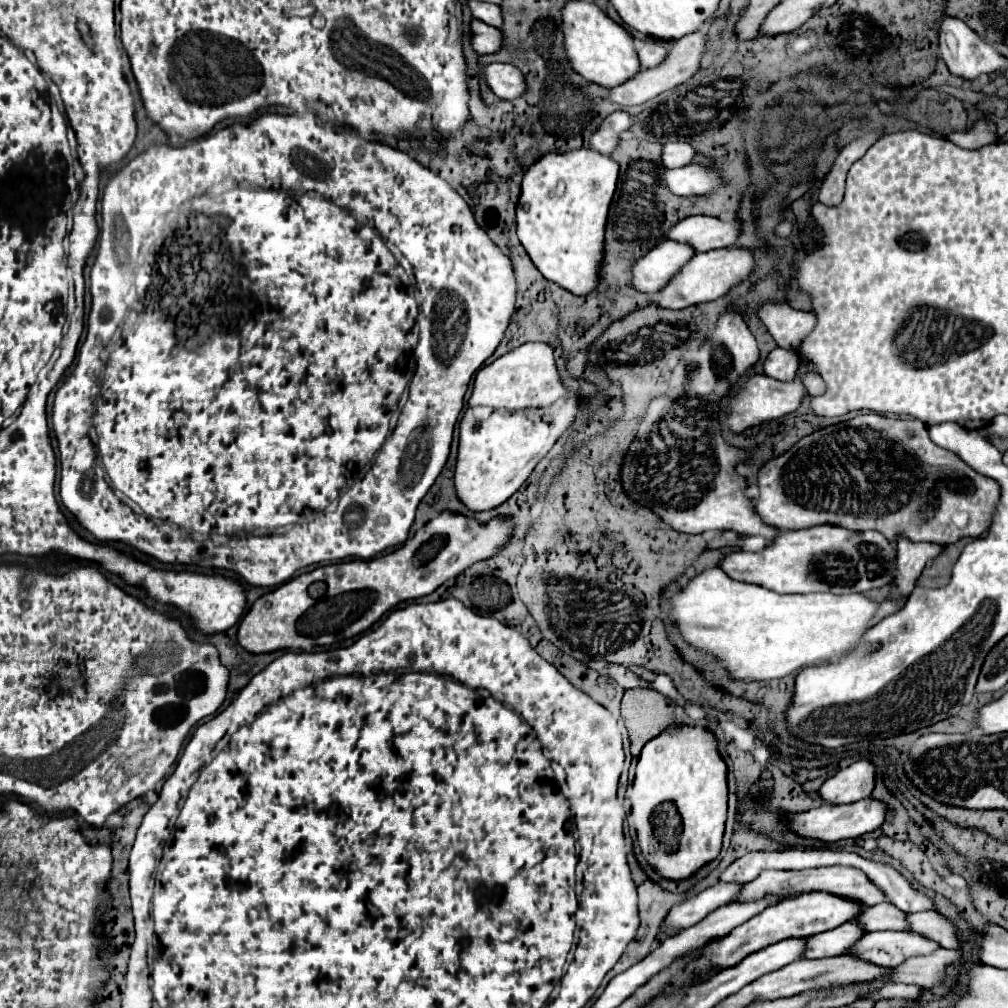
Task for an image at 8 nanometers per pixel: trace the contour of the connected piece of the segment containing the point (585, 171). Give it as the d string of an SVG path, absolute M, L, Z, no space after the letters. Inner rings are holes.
M592 148L568 150L562 154L556 152L544 154L524 172L520 200L516 208L516 234L520 244L526 248L530 260L546 280L580 296L594 290L594 286L598 284L598 266L602 264L604 258L604 228L608 208L616 190L616 182L618 182L618 164L610 156L602 156ZM558 182L566 184L564 196L548 196L558 186Z

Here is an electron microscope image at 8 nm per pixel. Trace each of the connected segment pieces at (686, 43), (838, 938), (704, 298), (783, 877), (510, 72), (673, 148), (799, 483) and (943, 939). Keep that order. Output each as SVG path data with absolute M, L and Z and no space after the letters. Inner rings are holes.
M694 32L680 40L666 42L666 48L668 48L668 56L662 64L658 64L658 68L642 68L638 72L638 76L632 76L630 80L622 82L618 88L610 88L608 98L622 106L636 106L636 104L648 102L650 98L666 92L666 90L672 90L672 88L684 84L700 68L700 60L702 60L702 54L706 48L706 36L702 32Z
M854 922L842 924L830 932L810 936L802 958L812 960L812 958L826 958L826 956L840 956L850 944L854 944L862 936L864 936L864 932Z
M722 248L722 250L710 250L710 252L694 254L692 260L688 264L684 264L670 278L670 282L658 292L658 296L654 298L654 304L658 308L682 310L688 306L702 304L702 302L712 302L712 300L724 296L740 280L748 278L754 268L756 268L756 256L744 248Z
M832 866L832 868L812 868L812 870L766 870L762 872L754 882L742 886L742 892L738 892L738 900L760 900L768 894L780 894L780 896L798 896L806 892L828 892L834 896L846 896L846 900L858 900L864 908L870 908L874 904L880 904L884 894L874 888L874 884L864 876L864 872L858 872L856 868L844 868L844 866Z
M488 64L482 68L482 72L490 90L502 100L518 98L526 90L522 72L518 72L518 68L512 64Z
M666 142L662 148L662 166L664 168L680 168L692 162L696 156L694 148L686 142Z
M858 414L848 422L820 428L798 440L784 454L768 460L758 472L760 498L754 502L764 524L778 530L798 530L820 524L834 524L854 532L882 532L892 548L902 536L912 542L934 542L940 546L960 538L982 536L992 522L992 512L1000 500L998 484L972 470L958 454L936 446L928 436L928 426L914 418L888 418L880 414Z
M916 912L916 914L906 914L910 920L910 932L918 932L920 936L926 936L940 944L942 948L958 948L960 942L956 938L956 928L952 926L950 920L940 916L938 912Z

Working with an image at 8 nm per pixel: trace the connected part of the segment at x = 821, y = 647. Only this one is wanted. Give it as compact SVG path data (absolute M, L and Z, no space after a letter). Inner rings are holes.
M706 568L700 574L696 574L694 578L690 578L690 582L680 592L674 594L672 604L670 604L670 622L676 624L680 636L686 640L686 644L690 644L698 652L704 652L704 654L712 656L714 662L720 664L730 674L732 680L740 680L740 682L746 682L746 680L750 680L750 682L762 682L762 680L772 680L772 678L784 678L784 676L796 672L796 670L800 670L806 664L820 664L824 660L834 660L838 656L844 656L864 636L864 632L868 630L868 622L872 620L876 608L878 608L878 602L872 600L872 598L866 598L862 594L842 594L842 596L836 596L836 594L776 594L776 592L772 592L768 588L762 588L762 586L736 582L730 576L726 576L720 568Z

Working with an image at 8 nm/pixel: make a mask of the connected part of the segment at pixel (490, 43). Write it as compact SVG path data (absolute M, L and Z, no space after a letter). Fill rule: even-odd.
M472 20L470 30L472 30L472 48L478 54L494 54L500 50L502 34L498 28L482 24L480 20Z

